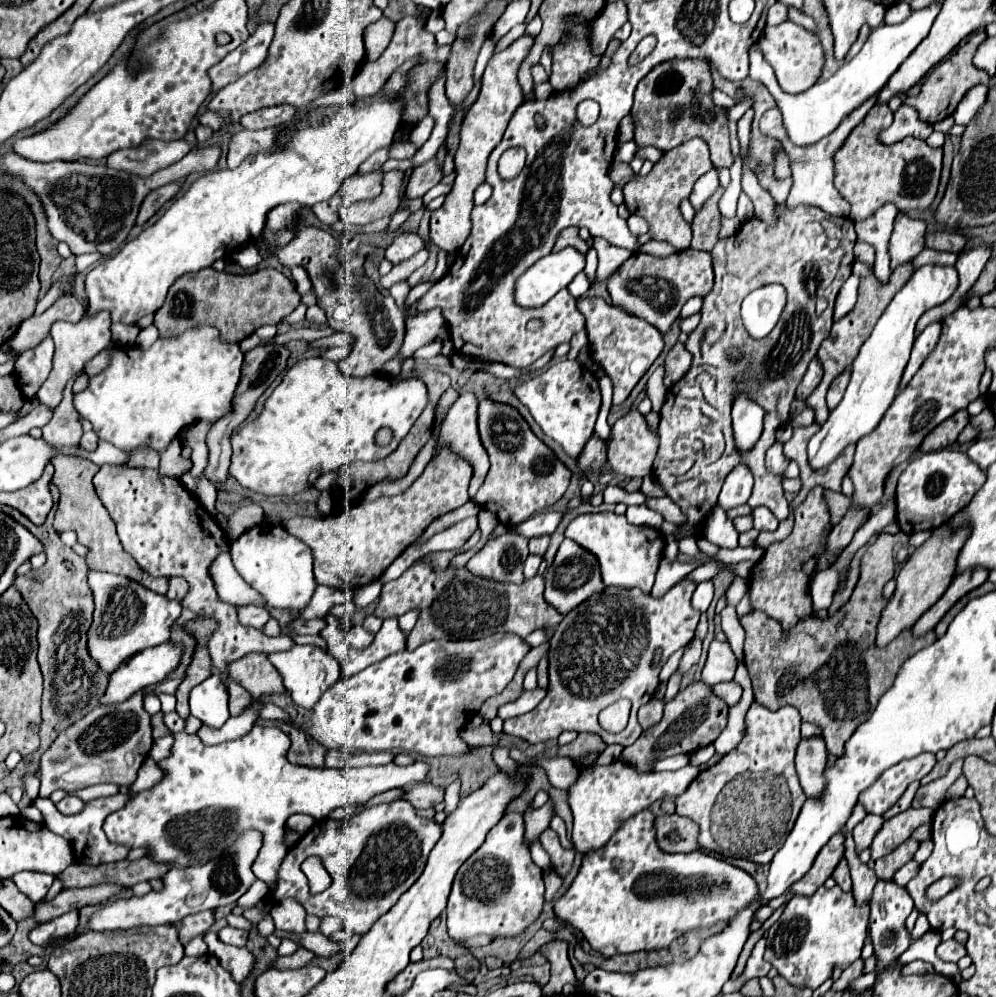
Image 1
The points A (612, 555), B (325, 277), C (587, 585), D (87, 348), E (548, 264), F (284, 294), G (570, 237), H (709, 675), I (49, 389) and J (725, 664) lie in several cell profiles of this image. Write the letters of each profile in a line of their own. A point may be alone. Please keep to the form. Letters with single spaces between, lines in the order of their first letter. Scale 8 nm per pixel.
A
B
C
D I
E
F
G
H J

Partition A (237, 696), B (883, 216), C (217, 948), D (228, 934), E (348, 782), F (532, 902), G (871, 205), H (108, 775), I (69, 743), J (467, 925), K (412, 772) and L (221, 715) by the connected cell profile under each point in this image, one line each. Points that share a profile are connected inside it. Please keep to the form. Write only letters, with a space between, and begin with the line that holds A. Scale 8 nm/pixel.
A
B
C
D
E K
F J
G
H I
L

